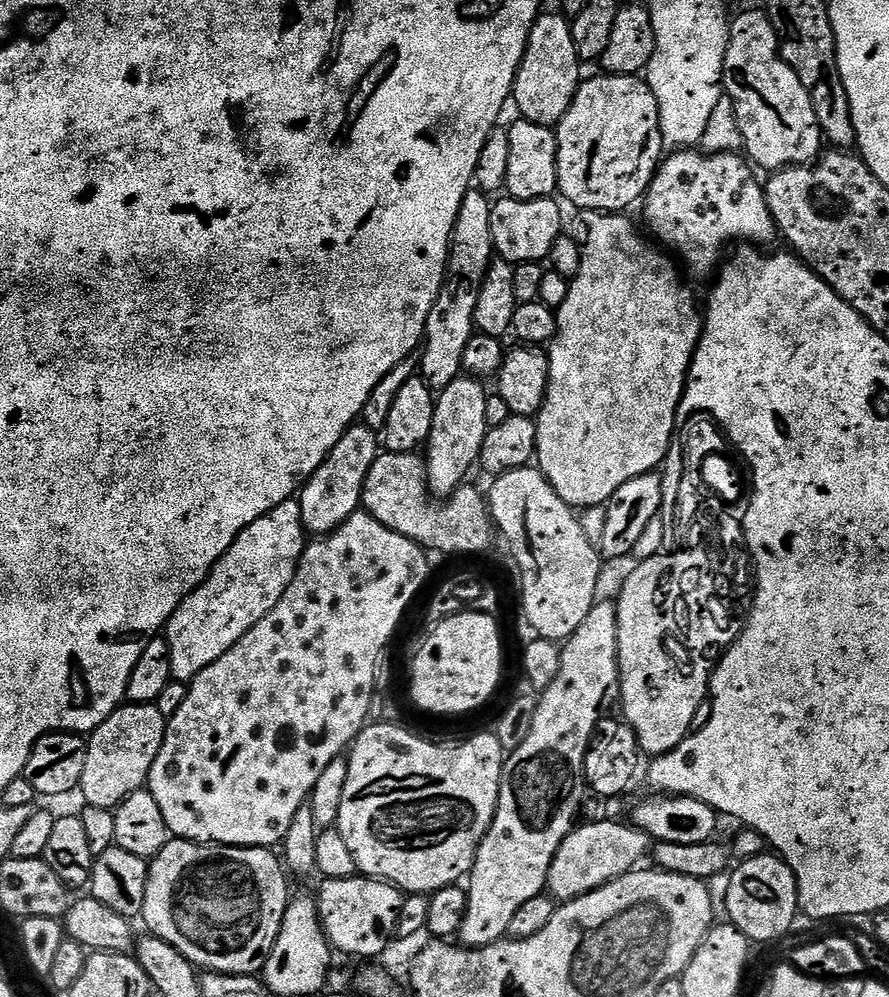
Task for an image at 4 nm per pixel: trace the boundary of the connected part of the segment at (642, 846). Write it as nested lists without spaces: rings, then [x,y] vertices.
[[[610,818],[573,829],[559,847],[554,862],[548,868],[549,893],[560,902],[575,900],[594,889],[633,871],[640,858],[652,846],[651,836],[640,828]]]

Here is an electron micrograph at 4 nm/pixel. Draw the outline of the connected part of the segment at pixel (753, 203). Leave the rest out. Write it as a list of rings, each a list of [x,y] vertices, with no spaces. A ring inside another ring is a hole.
[[[673,151],[656,169],[656,177],[653,178],[642,201],[644,216],[648,219],[653,234],[657,236],[655,239],[665,249],[673,248],[678,255],[684,256],[688,264],[710,263],[727,240],[751,242],[756,246],[771,245],[768,243],[778,236],[776,220],[770,214],[770,206],[764,197],[764,184],[756,181],[751,166],[732,152],[716,152],[713,156],[707,156],[700,151]]]

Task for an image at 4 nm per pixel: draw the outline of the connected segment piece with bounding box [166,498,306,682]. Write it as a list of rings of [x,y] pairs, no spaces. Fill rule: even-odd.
[[[299,499],[282,502],[274,506],[274,510],[262,514],[262,518],[250,522],[250,526],[246,526],[246,530],[238,534],[230,550],[226,550],[226,554],[222,554],[220,561],[209,570],[208,577],[180,603],[178,610],[174,610],[174,614],[168,619],[166,639],[170,646],[172,679],[191,682],[199,672],[206,670],[206,666],[218,662],[218,658],[222,658],[222,654],[226,654],[226,650],[230,650],[230,646],[234,646],[238,638],[242,638],[242,634],[262,622],[262,618],[266,618],[266,614],[270,614],[270,610],[278,606],[290,582],[294,582],[296,567],[305,547],[306,533]]]

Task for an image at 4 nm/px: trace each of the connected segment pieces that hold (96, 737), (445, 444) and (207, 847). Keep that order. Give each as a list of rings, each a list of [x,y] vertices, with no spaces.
[[[125,703],[102,722],[96,731],[87,737],[88,753],[86,754],[86,770],[82,770],[79,791],[84,792],[84,804],[93,808],[115,809],[131,792],[139,792],[147,785],[148,775],[154,766],[154,758],[158,758],[158,750],[162,750],[164,741],[165,716],[156,709],[155,703]]]
[[[462,374],[450,386],[439,389],[436,396],[434,422],[426,445],[428,466],[428,490],[436,498],[447,498],[465,483],[468,471],[479,461],[482,442],[488,433],[486,402],[489,393],[479,379]]]
[[[169,839],[168,844],[157,856],[151,857],[148,866],[148,881],[146,882],[146,902],[142,920],[148,923],[147,931],[158,939],[165,940],[170,946],[176,947],[195,966],[210,972],[225,972],[226,974],[246,974],[254,976],[263,973],[266,966],[266,957],[274,946],[274,942],[280,933],[282,918],[288,909],[290,891],[288,892],[288,880],[285,865],[275,851],[266,848],[233,848],[230,844],[199,844],[197,840]]]

